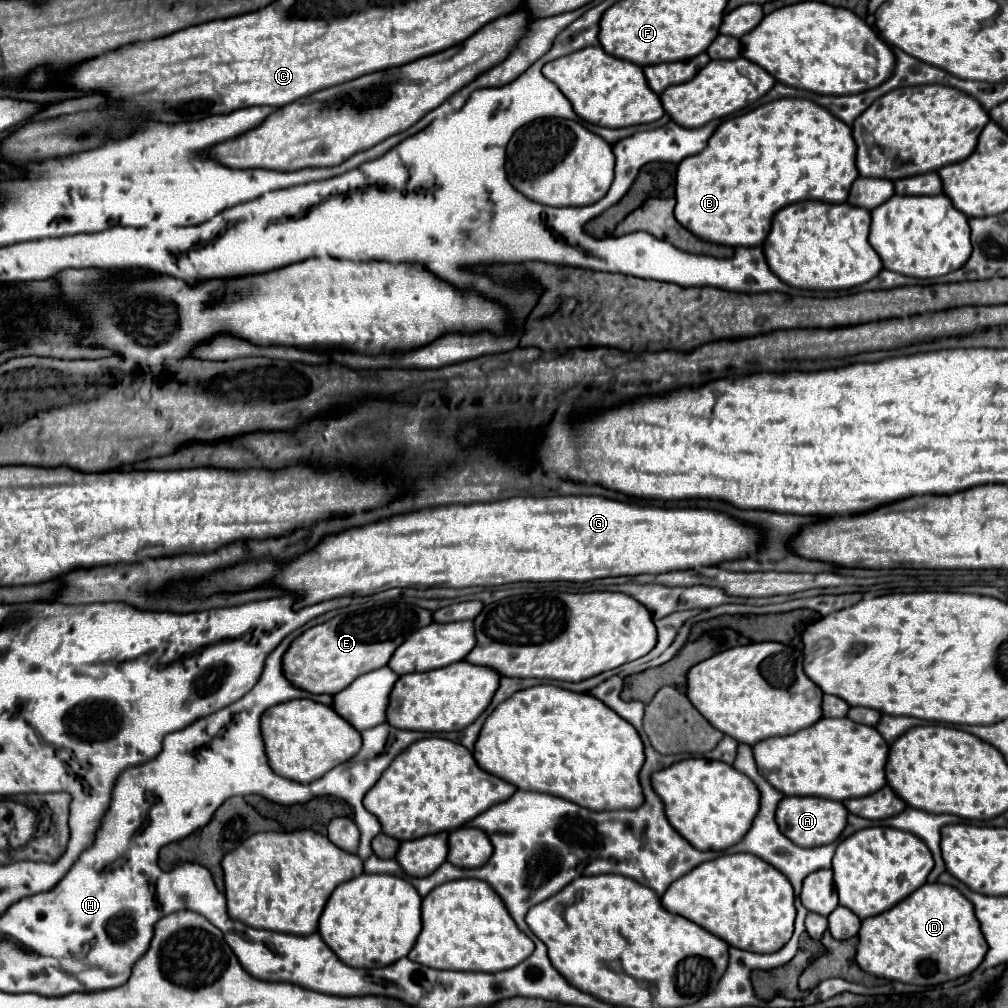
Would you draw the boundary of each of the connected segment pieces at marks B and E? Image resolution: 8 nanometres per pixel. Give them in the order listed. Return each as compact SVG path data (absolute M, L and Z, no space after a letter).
M780 98L724 120L698 156L690 156L678 164L674 214L686 230L702 240L724 246L762 246L772 218L780 208L806 198L832 204L846 202L856 178L856 142L852 128L812 100Z
M392 600L366 606L358 612L338 614L332 620L312 626L300 634L284 654L286 678L312 694L338 694L358 676L388 664L394 650L418 628L432 624L432 612L416 604Z

